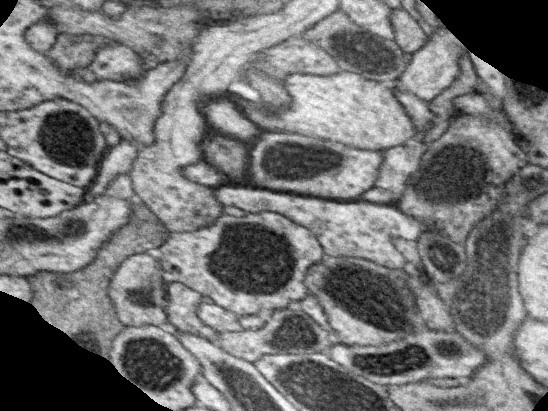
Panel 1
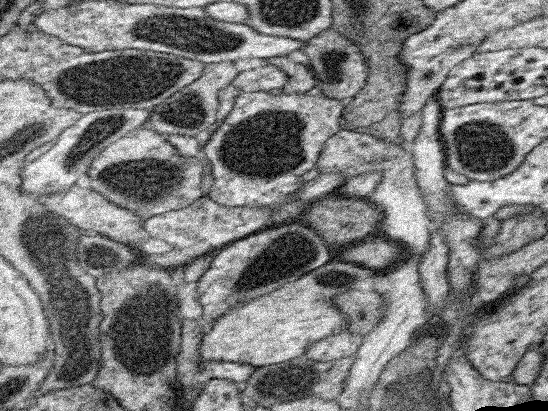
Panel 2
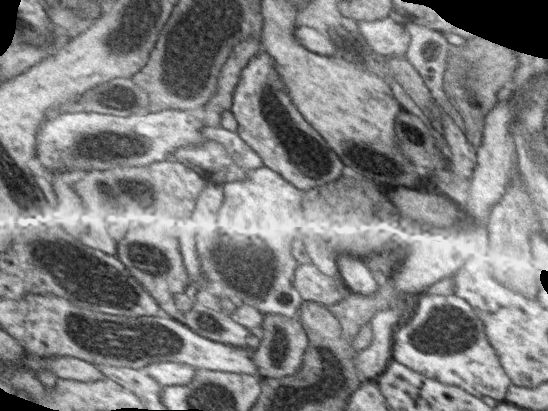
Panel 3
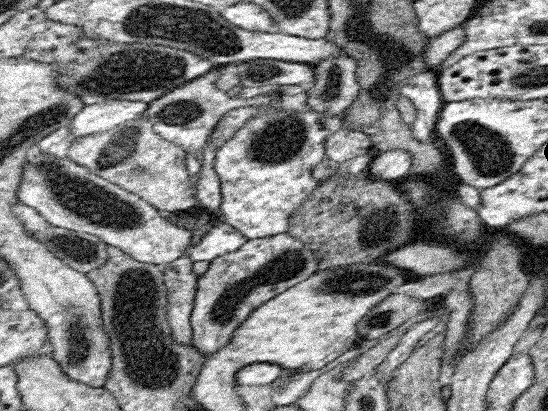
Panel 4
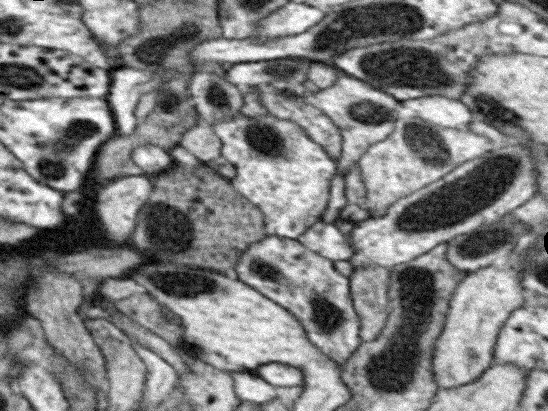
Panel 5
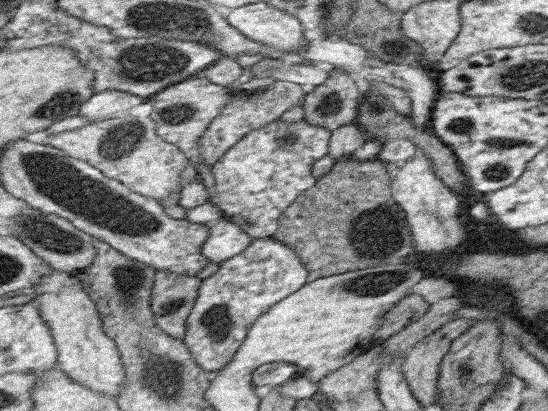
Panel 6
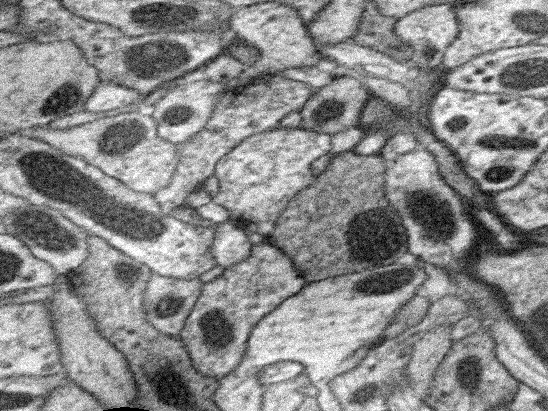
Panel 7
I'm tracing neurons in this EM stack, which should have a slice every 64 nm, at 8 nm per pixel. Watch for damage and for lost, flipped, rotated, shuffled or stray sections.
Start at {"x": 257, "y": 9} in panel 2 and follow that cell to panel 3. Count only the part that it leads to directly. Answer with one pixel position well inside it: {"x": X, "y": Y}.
{"x": 211, "y": 410}

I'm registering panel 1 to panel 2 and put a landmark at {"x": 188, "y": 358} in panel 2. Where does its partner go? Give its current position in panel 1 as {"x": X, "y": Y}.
{"x": 431, "y": 128}

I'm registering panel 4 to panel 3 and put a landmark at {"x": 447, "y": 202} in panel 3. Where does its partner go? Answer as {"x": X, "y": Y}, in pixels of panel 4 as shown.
{"x": 431, "y": 269}

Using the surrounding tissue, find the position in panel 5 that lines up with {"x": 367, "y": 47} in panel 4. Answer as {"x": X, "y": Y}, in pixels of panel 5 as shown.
{"x": 180, "y": 47}

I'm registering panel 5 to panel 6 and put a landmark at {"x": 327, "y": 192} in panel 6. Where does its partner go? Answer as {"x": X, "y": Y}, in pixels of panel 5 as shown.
{"x": 220, "y": 192}

